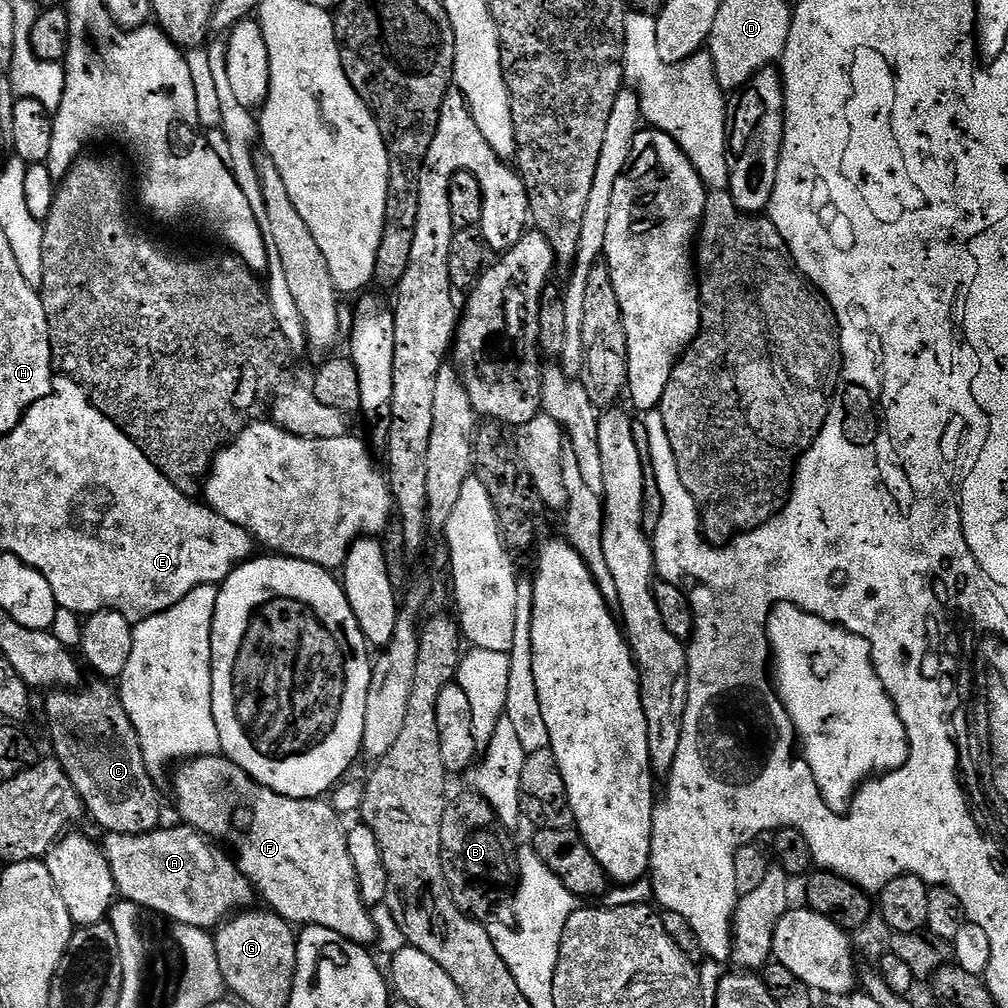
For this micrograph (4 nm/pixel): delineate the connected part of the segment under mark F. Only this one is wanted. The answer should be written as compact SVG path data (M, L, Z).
M223 754L198 756L183 761L177 768L180 769L176 772L176 808L180 811L179 819L185 825L213 837L224 836L231 830L232 815L239 810L240 804L252 811L252 825L240 844L238 863L240 873L251 882L259 899L265 900L271 911L293 926L317 924L361 946L371 945L376 936L376 924L368 913L371 912L369 905L362 902L362 894L358 890L354 864L350 862L348 834L345 825L340 825L341 813L335 812L327 799L299 800L278 794L250 779Z

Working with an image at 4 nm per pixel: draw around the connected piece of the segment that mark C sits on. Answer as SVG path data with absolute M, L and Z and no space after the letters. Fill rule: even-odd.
M96 682L89 688L79 690L52 690L47 693L48 701L44 712L48 715L48 728L52 731L52 748L54 759L66 770L74 790L84 803L85 813L104 828L105 833L113 832L122 835L142 835L161 827L160 792L152 781L153 769L149 768L142 754L142 746L134 726L127 717L126 710L120 701L120 693L111 683Z

